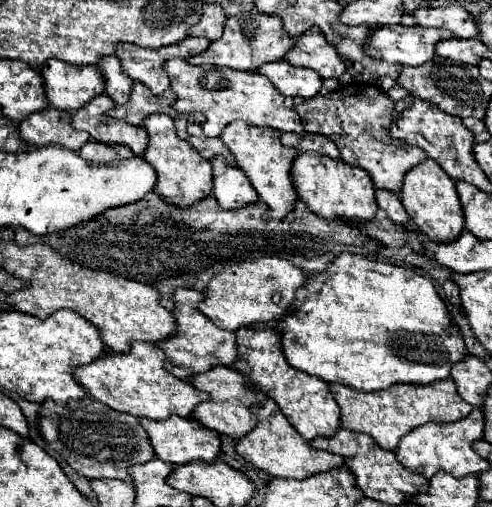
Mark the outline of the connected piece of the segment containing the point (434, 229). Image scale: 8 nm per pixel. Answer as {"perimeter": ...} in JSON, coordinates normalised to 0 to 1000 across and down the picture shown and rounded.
{"perimeter":[[[864,314],[860,321],[843,325],[819,357],[819,369],[811,377],[815,400],[835,432],[835,440],[864,460],[876,475],[921,475],[937,456],[941,456],[941,412],[933,400],[933,385],[925,377],[921,353],[880,321],[880,314]]]}

